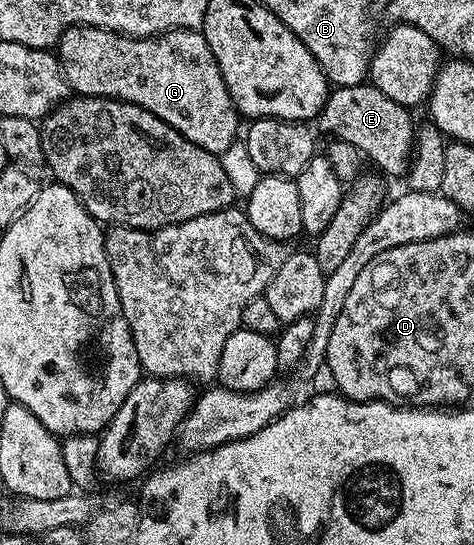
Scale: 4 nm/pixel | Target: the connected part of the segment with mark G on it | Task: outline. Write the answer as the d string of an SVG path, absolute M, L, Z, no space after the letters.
M71 27L62 33L58 58L76 95L100 95L138 105L217 157L237 142L242 116L199 30L167 31L150 39L133 39L101 27Z

